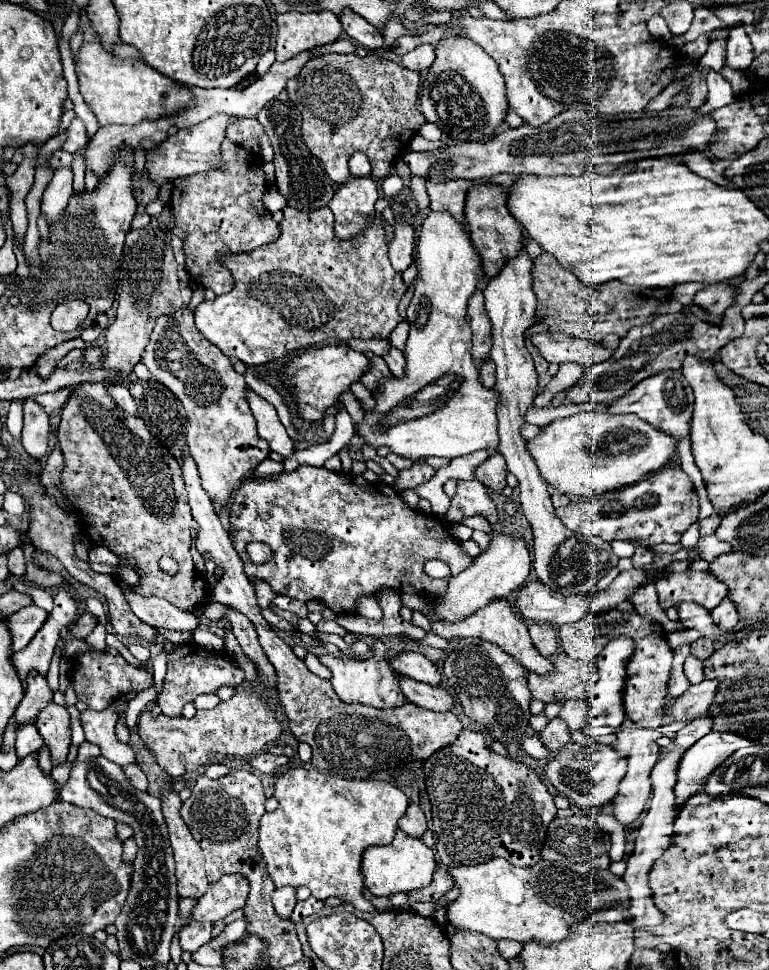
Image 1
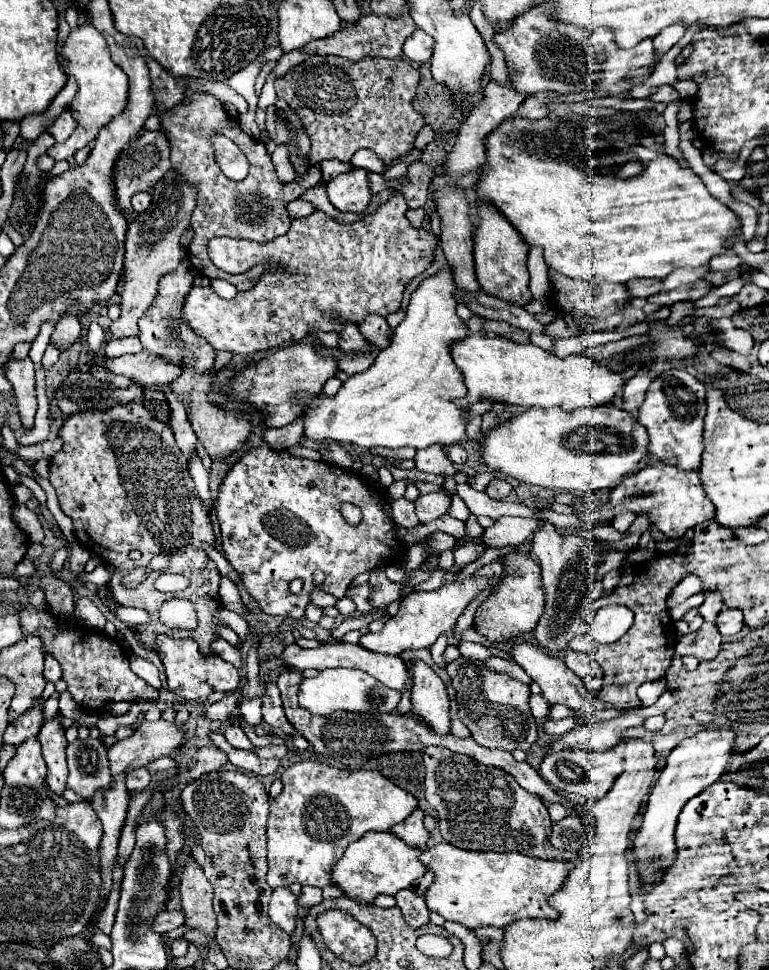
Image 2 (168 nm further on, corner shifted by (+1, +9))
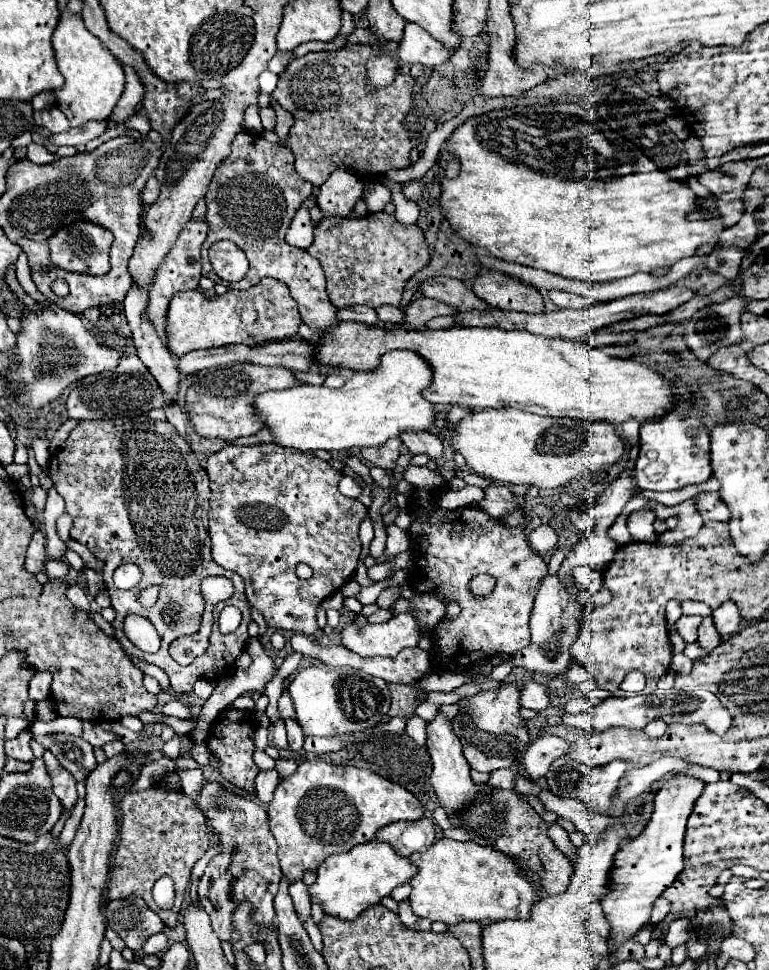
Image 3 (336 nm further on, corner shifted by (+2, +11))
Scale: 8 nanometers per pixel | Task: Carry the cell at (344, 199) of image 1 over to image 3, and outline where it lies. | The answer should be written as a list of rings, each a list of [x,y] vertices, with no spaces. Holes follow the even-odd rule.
[[[337,169],[319,187],[317,205],[325,215],[347,217],[363,195],[363,183],[349,169]]]

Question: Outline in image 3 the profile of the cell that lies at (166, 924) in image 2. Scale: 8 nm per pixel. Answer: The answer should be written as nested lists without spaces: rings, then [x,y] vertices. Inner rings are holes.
[[[141,897],[117,899],[105,903],[105,917],[107,925],[133,951],[139,951],[149,935],[155,935],[165,929],[159,915],[151,911]]]

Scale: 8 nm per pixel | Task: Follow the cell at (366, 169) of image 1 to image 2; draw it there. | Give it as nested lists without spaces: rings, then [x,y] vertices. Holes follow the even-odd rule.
[[[370,149],[356,151],[350,163],[358,169],[366,169],[366,171],[372,171],[372,173],[384,173],[386,171],[386,167],[380,163],[378,155],[374,155]]]

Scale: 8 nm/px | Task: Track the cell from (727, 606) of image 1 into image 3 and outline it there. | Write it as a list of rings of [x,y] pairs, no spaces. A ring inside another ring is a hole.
[[[725,601],[721,607],[717,607],[713,611],[713,621],[717,625],[719,635],[725,635],[725,637],[733,635],[741,623],[741,615],[737,611],[737,605],[733,601]]]

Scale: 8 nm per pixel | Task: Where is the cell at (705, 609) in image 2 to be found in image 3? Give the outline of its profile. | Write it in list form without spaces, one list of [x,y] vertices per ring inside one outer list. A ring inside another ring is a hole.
[[[711,615],[703,617],[703,621],[701,621],[701,625],[699,625],[699,639],[697,639],[697,641],[699,641],[701,647],[707,649],[707,651],[713,651],[713,649],[721,643],[721,637],[719,637],[719,633],[717,633],[717,629],[715,629],[715,623],[713,623],[713,617],[711,617]]]

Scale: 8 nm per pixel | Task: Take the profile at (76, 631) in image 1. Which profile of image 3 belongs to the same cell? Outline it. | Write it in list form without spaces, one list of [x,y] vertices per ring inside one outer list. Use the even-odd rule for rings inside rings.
[[[37,671],[29,683],[29,697],[33,701],[43,701],[49,697],[49,687],[51,687],[53,675],[49,671]]]

